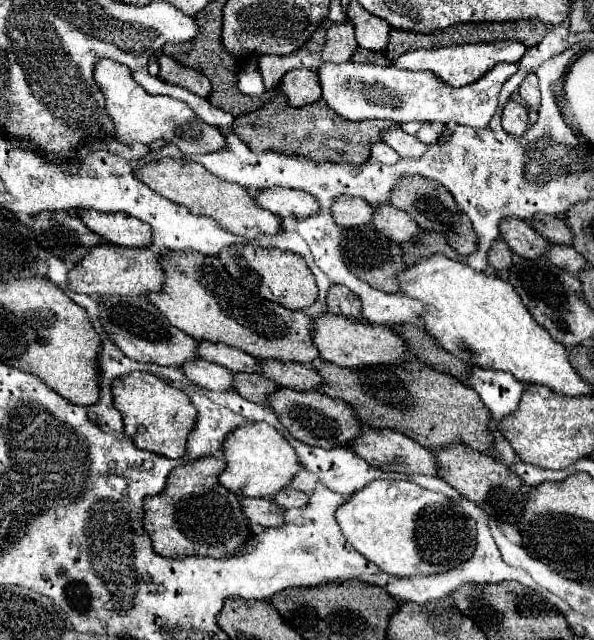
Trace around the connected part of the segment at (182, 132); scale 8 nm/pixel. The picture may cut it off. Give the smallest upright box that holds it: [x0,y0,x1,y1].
[94,60,226,156]

